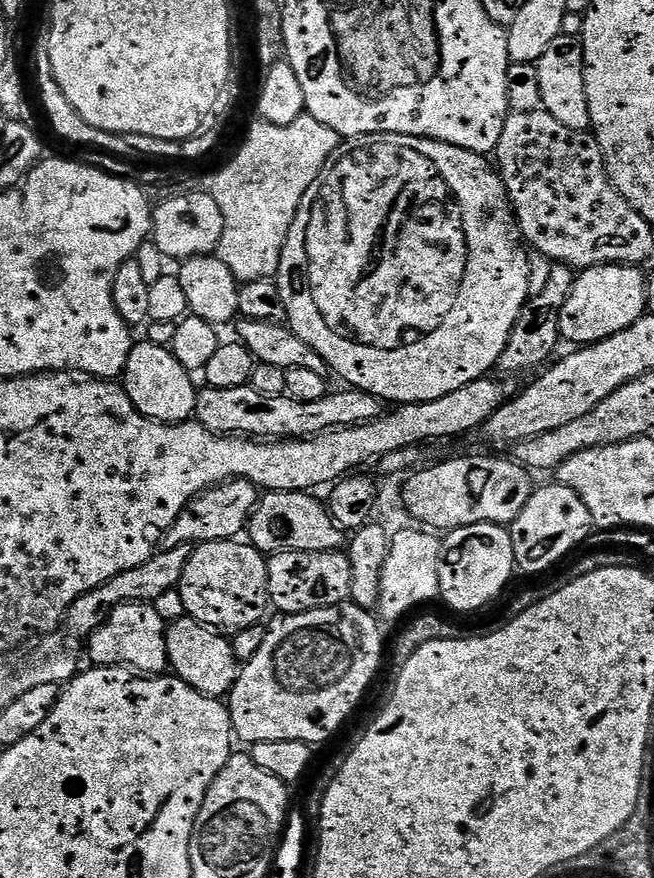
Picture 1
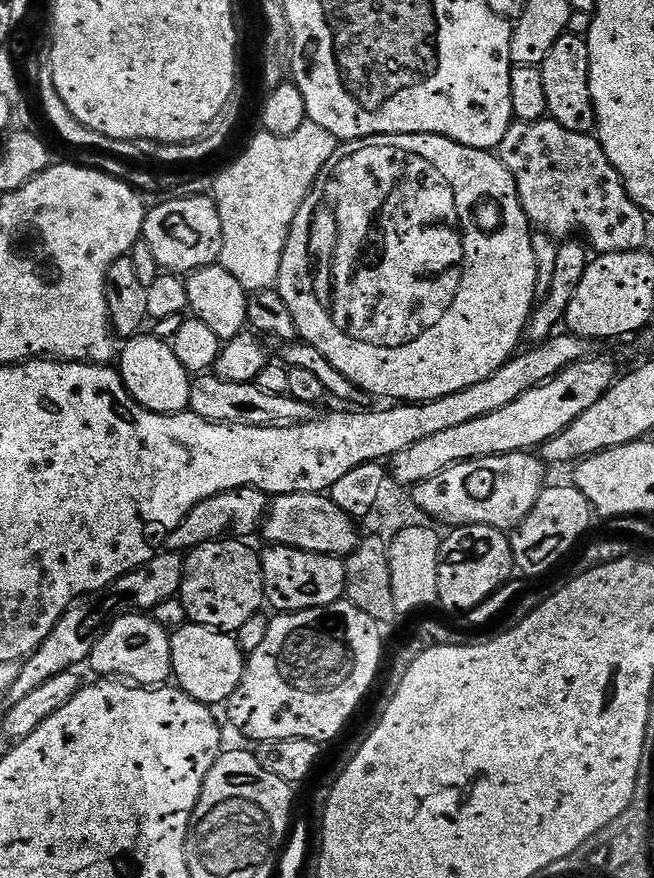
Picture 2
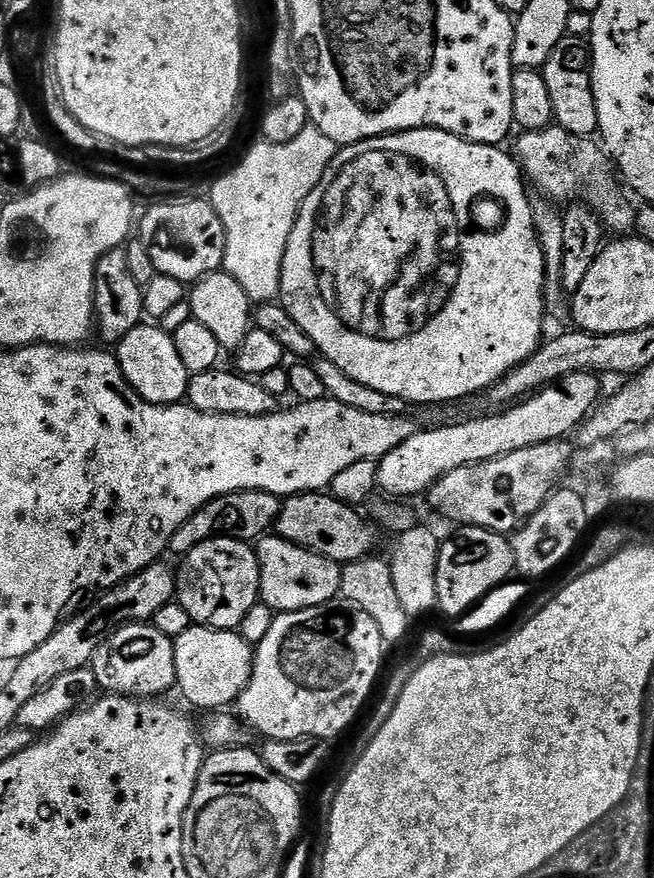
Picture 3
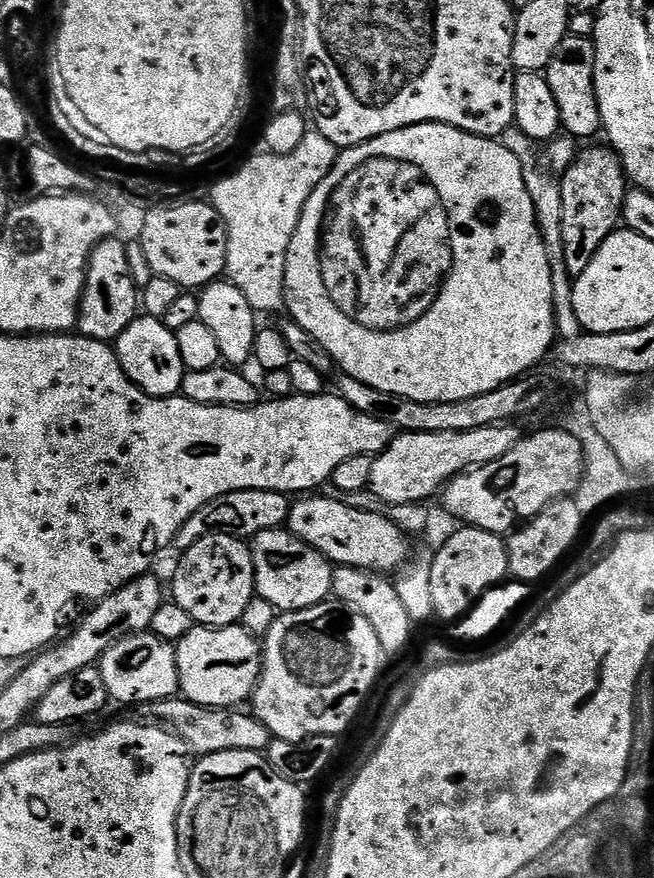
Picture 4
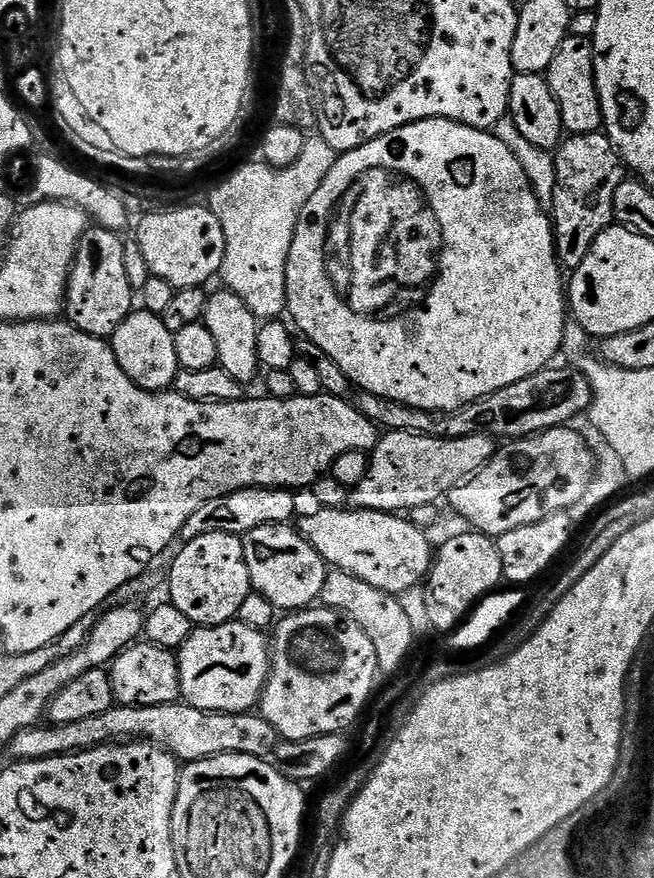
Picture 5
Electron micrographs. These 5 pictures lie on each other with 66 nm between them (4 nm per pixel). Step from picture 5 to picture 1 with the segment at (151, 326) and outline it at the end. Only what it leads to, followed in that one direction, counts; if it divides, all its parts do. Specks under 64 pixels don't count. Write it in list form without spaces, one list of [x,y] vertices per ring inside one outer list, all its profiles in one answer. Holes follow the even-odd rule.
[[[147,342],[133,343],[130,358],[126,362],[122,377],[122,383],[130,402],[134,402],[134,406],[146,418],[157,420],[163,424],[182,424],[193,419],[198,388],[197,385],[192,385],[192,380],[194,380],[193,373],[188,372],[182,366],[182,362],[178,362],[178,358],[174,358],[171,347],[163,348]]]

